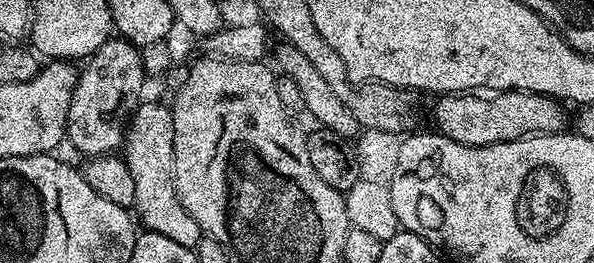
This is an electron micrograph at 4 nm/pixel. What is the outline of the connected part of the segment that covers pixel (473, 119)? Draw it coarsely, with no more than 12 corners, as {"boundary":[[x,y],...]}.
{"boundary":[[506,89],[436,98],[436,132],[471,147],[560,133],[555,97]]}

